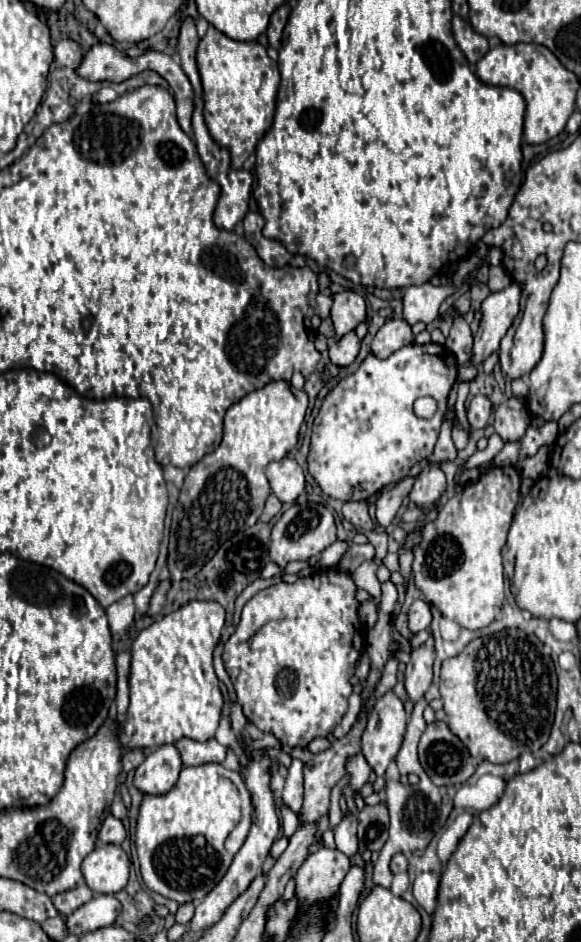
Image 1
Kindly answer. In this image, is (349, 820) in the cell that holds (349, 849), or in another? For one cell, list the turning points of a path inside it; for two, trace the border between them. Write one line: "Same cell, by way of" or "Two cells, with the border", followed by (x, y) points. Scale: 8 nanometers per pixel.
Same cell, by way of (345, 835)

